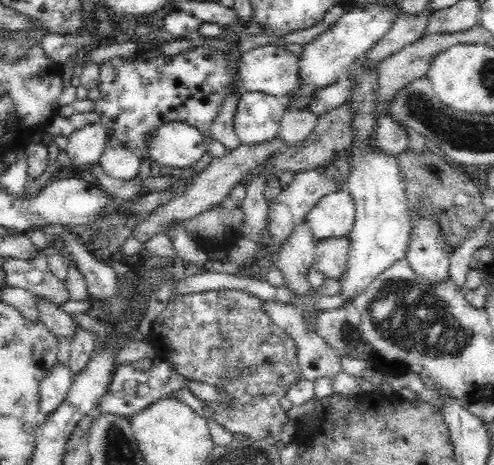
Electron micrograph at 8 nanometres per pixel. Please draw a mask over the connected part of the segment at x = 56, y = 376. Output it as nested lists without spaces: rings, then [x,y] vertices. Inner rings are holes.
[[[58,362],[55,367],[42,379],[39,388],[39,414],[45,418],[57,409],[57,406],[66,398],[73,375],[62,363]]]

